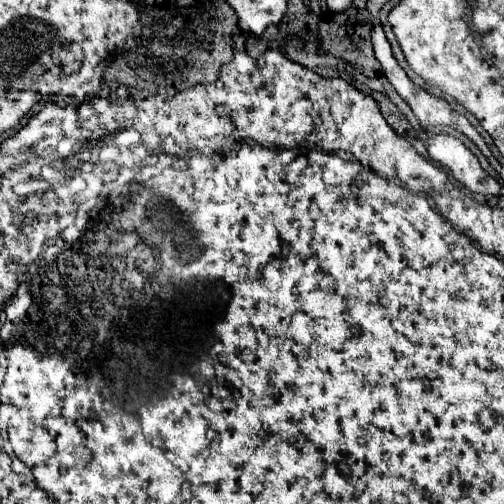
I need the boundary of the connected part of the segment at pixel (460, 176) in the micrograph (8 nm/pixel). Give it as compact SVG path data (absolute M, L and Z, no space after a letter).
M434 134L428 138L426 148L430 158L446 166L452 176L470 192L498 194L500 184L480 168L478 158L458 138L448 134Z

